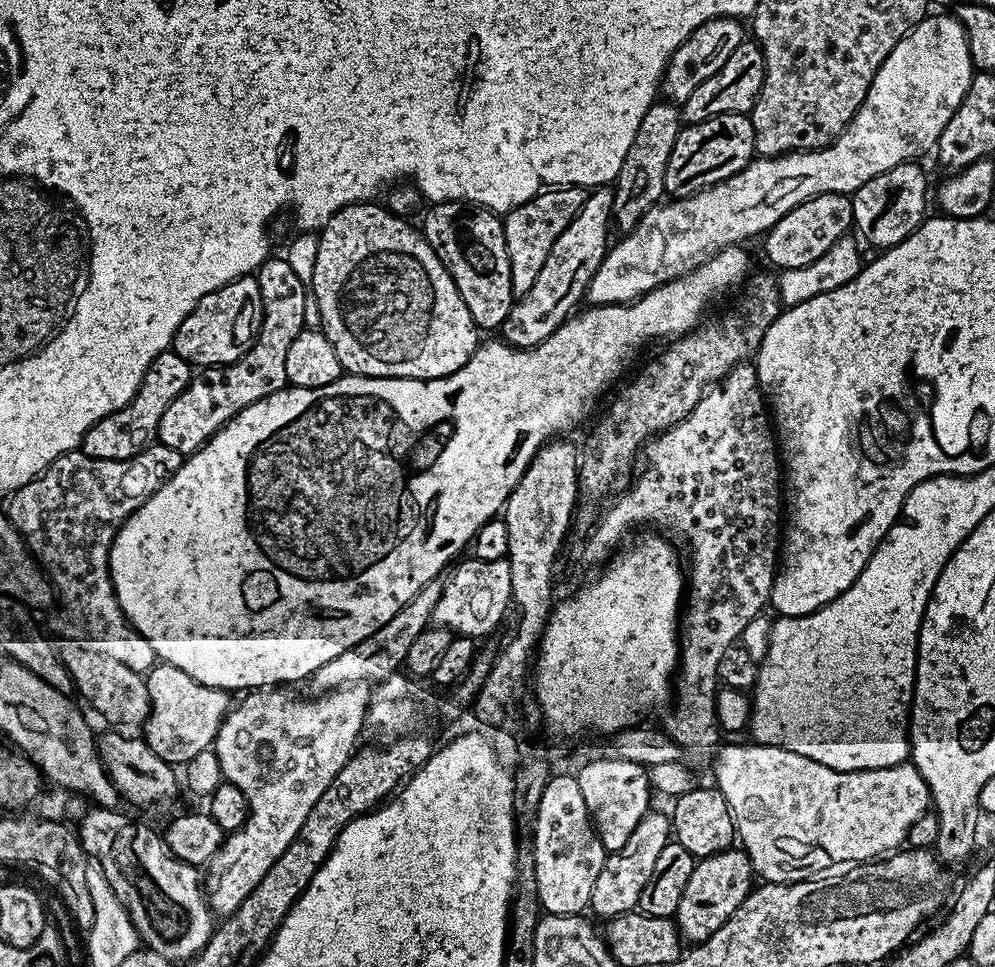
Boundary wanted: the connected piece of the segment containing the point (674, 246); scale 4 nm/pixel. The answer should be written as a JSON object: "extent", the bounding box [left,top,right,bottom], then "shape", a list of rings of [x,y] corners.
{"extent":[586,14,974,306],"shape":[[[929,14],[925,16],[924,20],[917,28],[905,34],[898,42],[898,46],[894,46],[894,50],[890,50],[886,62],[882,62],[878,74],[874,74],[874,82],[870,86],[870,90],[866,94],[862,106],[854,114],[854,118],[848,123],[844,133],[832,144],[828,144],[824,148],[813,148],[811,152],[785,152],[783,156],[762,156],[754,158],[738,174],[734,174],[730,178],[726,178],[714,186],[704,188],[701,192],[696,192],[692,196],[669,199],[667,201],[669,204],[667,204],[667,202],[655,204],[638,222],[638,226],[634,226],[631,232],[625,233],[620,238],[622,240],[618,241],[617,244],[615,241],[615,243],[609,247],[608,253],[604,255],[603,262],[601,262],[598,266],[598,270],[594,274],[594,278],[588,283],[588,291],[586,293],[587,303],[592,306],[598,304],[631,304],[632,301],[637,300],[638,297],[654,291],[660,284],[676,280],[679,276],[684,276],[687,272],[692,271],[693,268],[702,266],[708,260],[711,260],[714,254],[721,252],[723,248],[743,245],[745,243],[743,240],[748,240],[751,236],[757,236],[757,238],[763,237],[776,225],[778,218],[782,218],[787,212],[794,210],[794,206],[798,206],[802,202],[806,202],[818,194],[830,194],[831,192],[842,192],[845,194],[854,193],[866,182],[870,182],[870,178],[874,178],[878,174],[882,174],[886,170],[890,170],[899,164],[915,161],[917,158],[920,158],[916,156],[922,155],[923,152],[931,153],[936,147],[936,141],[939,140],[942,130],[946,126],[946,122],[950,122],[952,112],[958,110],[958,106],[962,102],[962,98],[970,86],[973,75],[974,65],[972,63],[968,39],[964,33],[963,26],[957,22],[955,15],[935,16],[935,14]]]}

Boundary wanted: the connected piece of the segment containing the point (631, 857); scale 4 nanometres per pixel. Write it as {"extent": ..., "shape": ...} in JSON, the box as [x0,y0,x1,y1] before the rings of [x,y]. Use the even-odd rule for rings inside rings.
{"extent":[591,810,672,918],"shape":[[[649,810],[634,832],[626,840],[625,846],[611,853],[602,866],[602,874],[598,874],[598,882],[594,882],[591,911],[596,911],[603,918],[621,916],[627,912],[635,912],[640,906],[642,890],[651,882],[654,874],[654,862],[662,854],[662,849],[670,843],[672,821],[656,810]]]}

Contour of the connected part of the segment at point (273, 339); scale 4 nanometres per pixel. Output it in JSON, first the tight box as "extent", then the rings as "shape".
{"extent":[156,258,309,458],"shape":[[[269,258],[258,269],[260,293],[264,303],[264,318],[260,322],[260,333],[256,343],[248,352],[244,352],[233,364],[204,366],[193,375],[186,390],[170,402],[162,422],[158,422],[156,440],[178,450],[181,457],[187,458],[207,444],[219,428],[229,424],[246,406],[289,387],[286,378],[286,353],[289,352],[294,338],[305,331],[304,315],[309,289],[294,274],[287,258]]]}

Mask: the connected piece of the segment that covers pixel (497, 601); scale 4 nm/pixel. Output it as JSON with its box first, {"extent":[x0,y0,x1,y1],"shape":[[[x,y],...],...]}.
{"extent":[432,558,512,638],"shape":[[[475,558],[468,561],[447,579],[442,598],[434,608],[432,624],[448,629],[453,634],[481,638],[492,632],[500,624],[504,611],[509,611],[512,604],[512,587],[510,586],[510,566],[507,559],[494,562],[482,562]]]}

